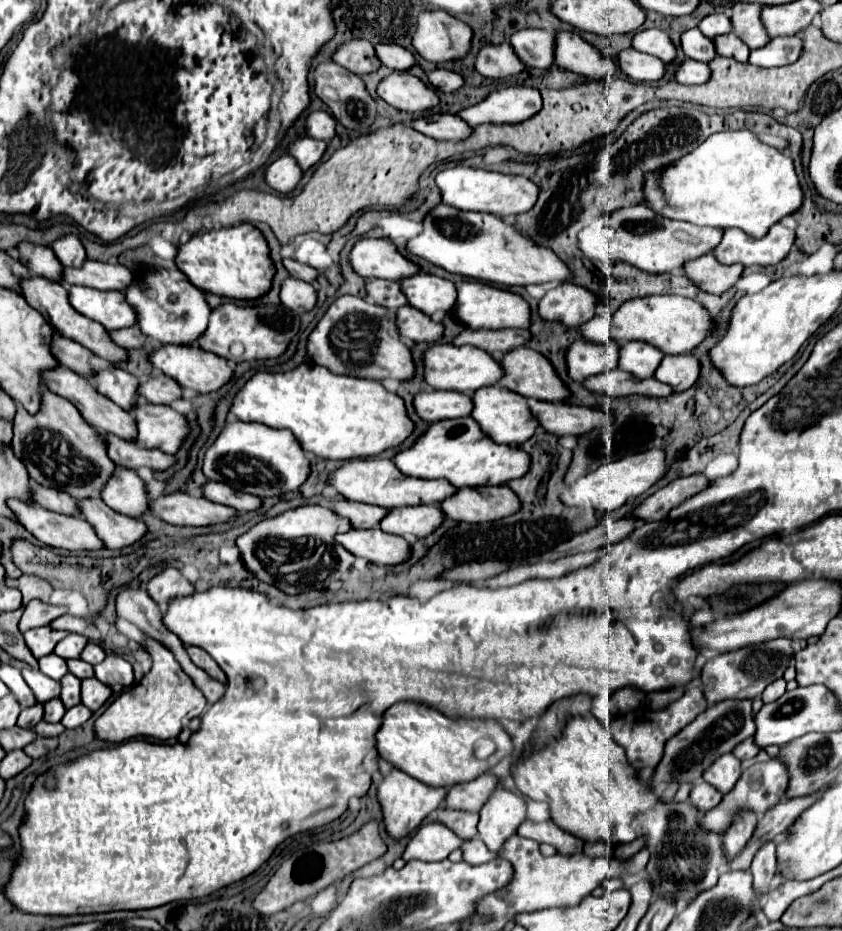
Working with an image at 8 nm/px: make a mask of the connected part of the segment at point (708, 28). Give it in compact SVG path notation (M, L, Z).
M720 12L720 14L710 14L710 16L706 16L706 18L700 22L698 28L700 28L700 32L702 32L706 38L714 40L716 36L730 34L732 22L730 22L730 16L728 16L728 14Z

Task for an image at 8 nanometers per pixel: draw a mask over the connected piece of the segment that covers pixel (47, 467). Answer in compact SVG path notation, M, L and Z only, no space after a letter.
M42 390L42 408L36 416L30 416L22 406L18 406L14 418L14 440L10 446L14 456L26 466L32 480L40 486L68 492L78 502L100 496L116 466L108 458L106 436L90 426L70 400L50 390Z

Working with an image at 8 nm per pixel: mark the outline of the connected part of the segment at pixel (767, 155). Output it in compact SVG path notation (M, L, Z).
M748 130L712 134L678 164L664 168L660 184L656 178L658 172L646 176L644 188L646 202L654 212L696 226L740 228L756 238L766 236L776 222L794 214L804 200L792 158L760 142Z

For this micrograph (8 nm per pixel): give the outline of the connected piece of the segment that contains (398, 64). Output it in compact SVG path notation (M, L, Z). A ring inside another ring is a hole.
M376 44L376 54L384 66L388 66L390 70L396 70L396 72L406 72L412 66L416 66L412 52L408 52L406 48L400 48L396 44Z

